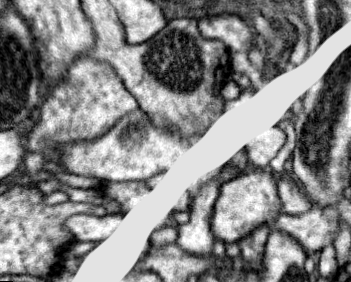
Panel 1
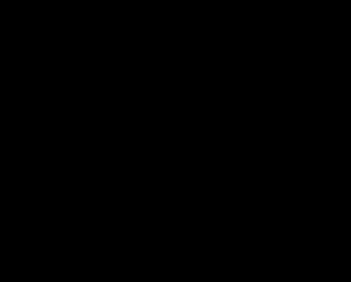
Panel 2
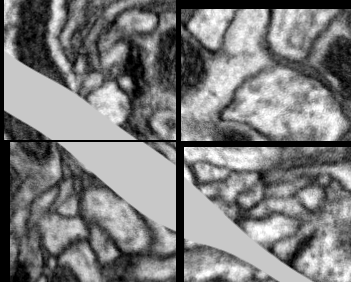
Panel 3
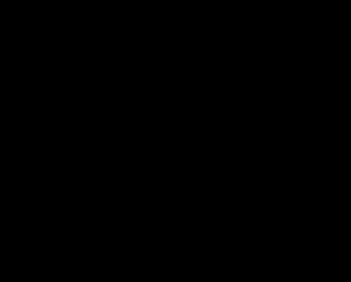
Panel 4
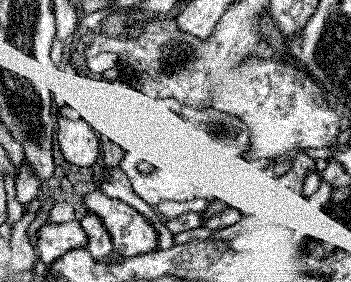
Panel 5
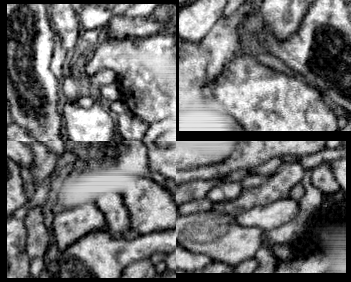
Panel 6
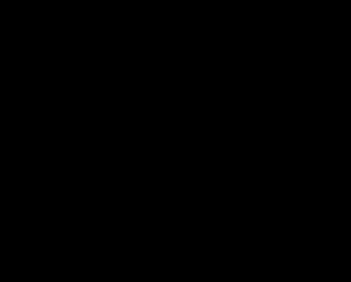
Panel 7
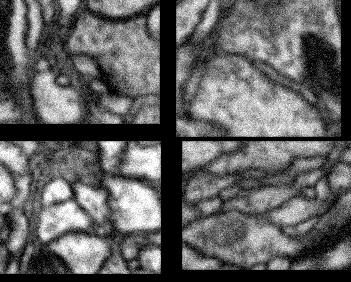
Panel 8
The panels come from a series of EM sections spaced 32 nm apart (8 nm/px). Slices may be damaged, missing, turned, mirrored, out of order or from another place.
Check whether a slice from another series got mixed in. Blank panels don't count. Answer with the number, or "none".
none

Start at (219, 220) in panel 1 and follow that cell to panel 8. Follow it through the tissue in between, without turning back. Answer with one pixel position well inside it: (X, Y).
(137, 210)

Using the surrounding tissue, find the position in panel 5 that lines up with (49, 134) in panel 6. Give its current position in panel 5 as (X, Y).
(39, 139)

